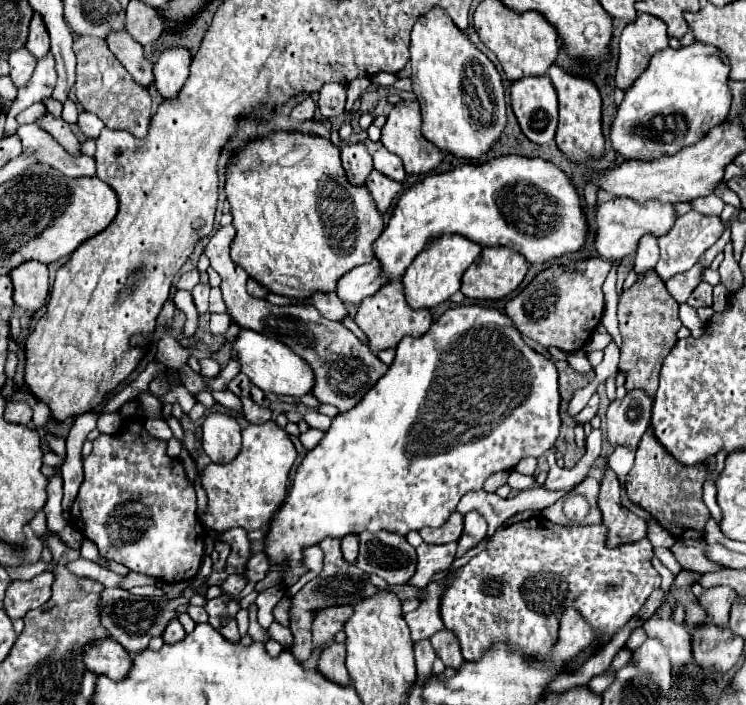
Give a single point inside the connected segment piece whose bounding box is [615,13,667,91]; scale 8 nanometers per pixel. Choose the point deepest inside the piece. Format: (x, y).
(641, 39)

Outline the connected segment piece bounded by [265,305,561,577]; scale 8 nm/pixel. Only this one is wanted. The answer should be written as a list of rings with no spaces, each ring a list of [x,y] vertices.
[[[459,305],[441,315],[439,321],[431,325],[431,329],[413,339],[413,337],[403,337],[401,343],[397,345],[397,355],[387,373],[373,385],[373,389],[363,395],[363,399],[349,409],[347,413],[339,413],[325,437],[319,441],[319,445],[303,457],[303,461],[297,467],[297,473],[293,477],[293,485],[283,499],[279,511],[273,515],[267,537],[265,537],[265,555],[273,565],[287,565],[287,569],[281,571],[283,577],[301,577],[309,569],[303,565],[303,549],[319,545],[325,537],[335,537],[343,539],[343,535],[359,535],[363,531],[391,531],[397,535],[407,535],[411,531],[421,531],[423,527],[441,527],[449,515],[455,511],[459,499],[469,493],[481,489],[483,481],[499,471],[511,471],[523,457],[541,457],[547,453],[555,439],[559,437],[559,427],[561,427],[561,417],[559,417],[559,405],[561,405],[561,395],[559,395],[559,373],[557,367],[551,359],[543,357],[541,353],[533,351],[519,335],[511,319],[507,315],[499,313],[497,309],[483,307],[483,305]]]

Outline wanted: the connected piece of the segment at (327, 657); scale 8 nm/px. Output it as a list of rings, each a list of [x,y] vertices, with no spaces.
[[[329,643],[319,657],[317,671],[325,675],[329,681],[339,685],[349,685],[349,673],[345,667],[345,645],[343,643]]]

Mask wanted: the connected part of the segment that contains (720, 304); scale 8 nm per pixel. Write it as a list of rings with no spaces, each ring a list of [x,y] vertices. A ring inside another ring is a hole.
[[[717,285],[717,287],[713,289],[713,311],[715,311],[715,313],[721,313],[721,311],[725,309],[727,297],[729,297],[729,293],[727,293],[727,289],[725,289],[723,285]]]

